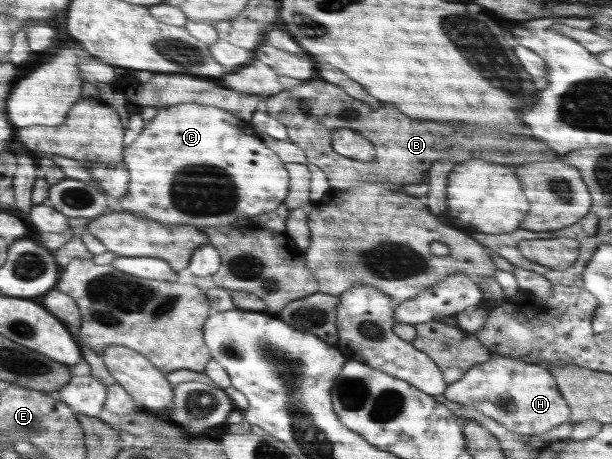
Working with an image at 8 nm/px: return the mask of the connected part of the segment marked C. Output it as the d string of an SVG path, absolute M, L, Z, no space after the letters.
M179 103L170 107L163 107L159 110L159 114L153 117L148 124L144 126L143 131L139 134L138 138L129 146L129 148L125 148L125 152L123 152L122 162L129 169L130 181L129 187L127 187L127 195L118 199L118 204L120 205L121 211L109 211L109 212L126 212L127 214L135 214L137 218L147 218L147 220L157 220L161 226L191 226L191 227L217 227L217 226L231 226L241 220L247 220L248 218L259 217L261 214L271 213L273 210L277 210L281 204L284 204L285 194L287 194L287 190L289 190L289 174L287 174L287 170L283 168L283 162L277 158L277 154L273 154L273 150L269 150L261 140L259 140L258 136L255 136L256 132L253 132L252 126L249 126L245 120L239 120L239 118L235 118L233 114L229 114L229 112L225 112L225 110L219 110L219 108L215 108L215 106L205 106L197 103Z

